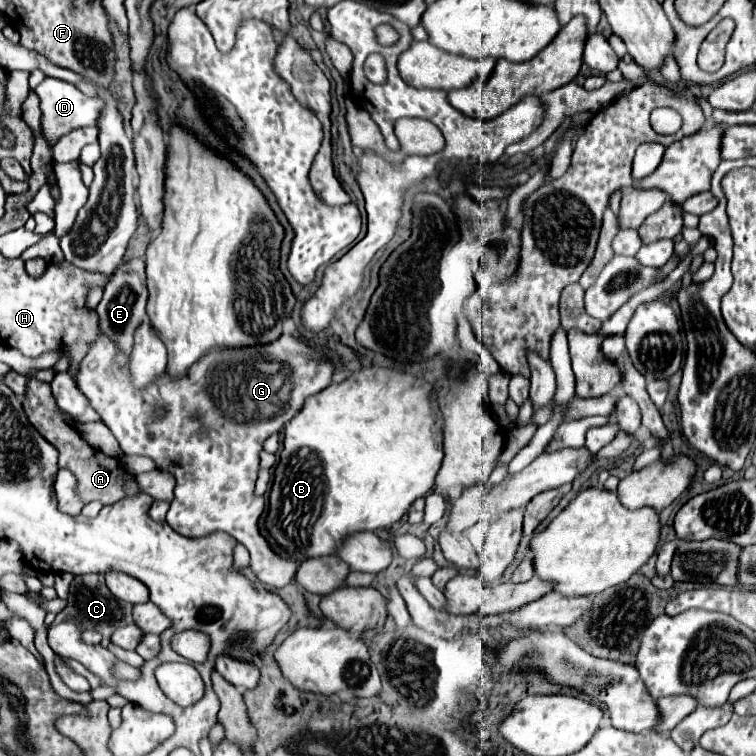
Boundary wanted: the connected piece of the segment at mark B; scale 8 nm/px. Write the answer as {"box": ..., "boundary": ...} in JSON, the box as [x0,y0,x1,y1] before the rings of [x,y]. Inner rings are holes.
{"box":[265,368,443,564],"boundary":[[[363,368],[341,384],[311,396],[303,410],[285,424],[285,448],[275,468],[265,514],[267,532],[289,560],[301,564],[309,558],[335,554],[343,540],[355,532],[373,532],[395,524],[419,496],[433,488],[435,474],[441,468],[443,448],[437,436],[433,438],[433,428],[431,384],[389,368]]]}

